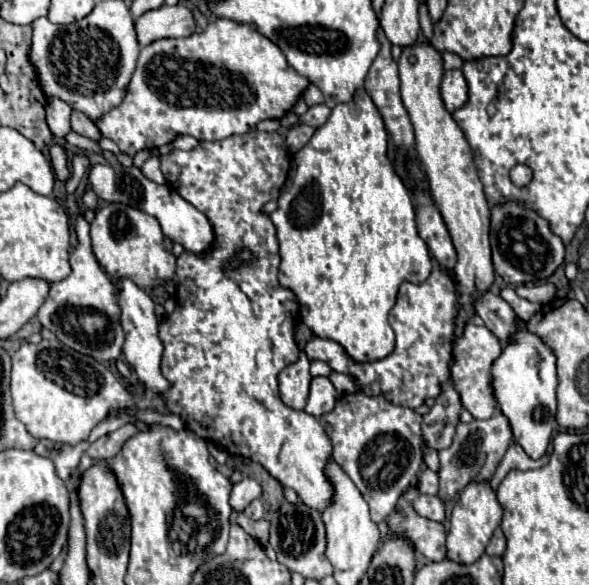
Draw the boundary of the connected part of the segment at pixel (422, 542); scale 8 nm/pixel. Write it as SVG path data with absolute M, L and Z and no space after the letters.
M400 504L394 512L386 518L390 532L396 538L408 540L414 550L426 556L432 562L444 560L444 542L446 542L446 528L440 522L432 522L428 518L420 518L410 504Z

